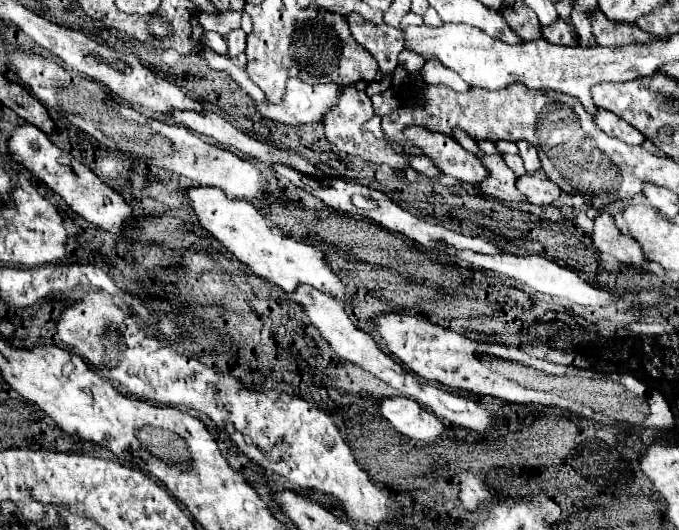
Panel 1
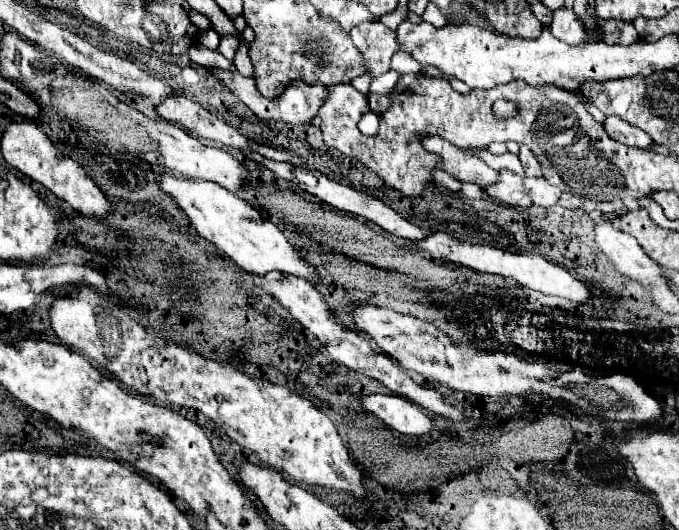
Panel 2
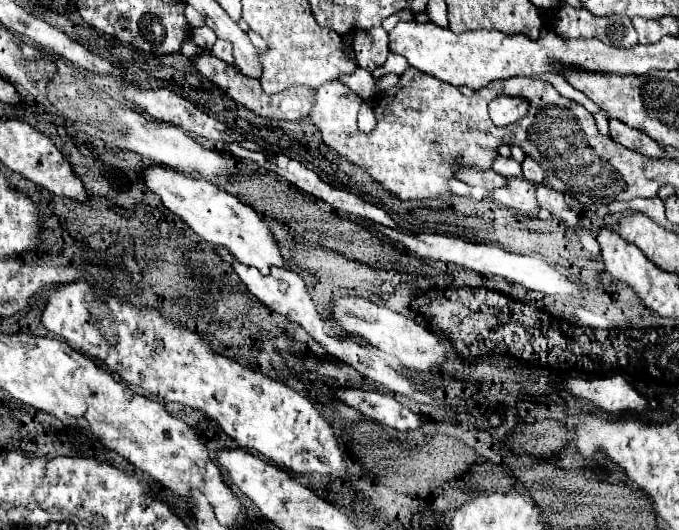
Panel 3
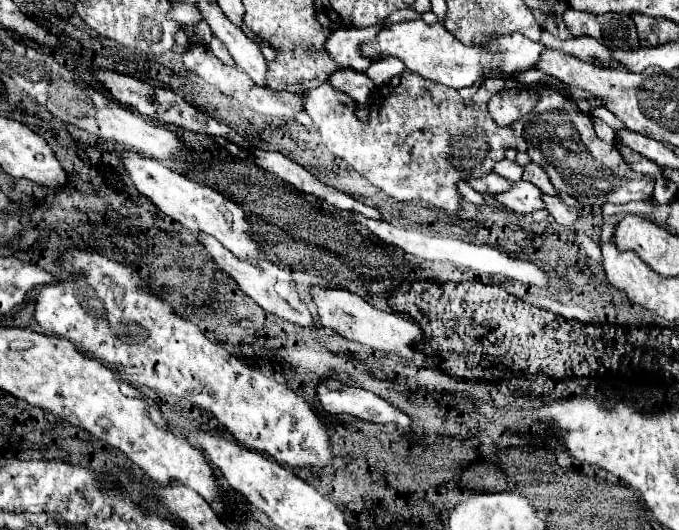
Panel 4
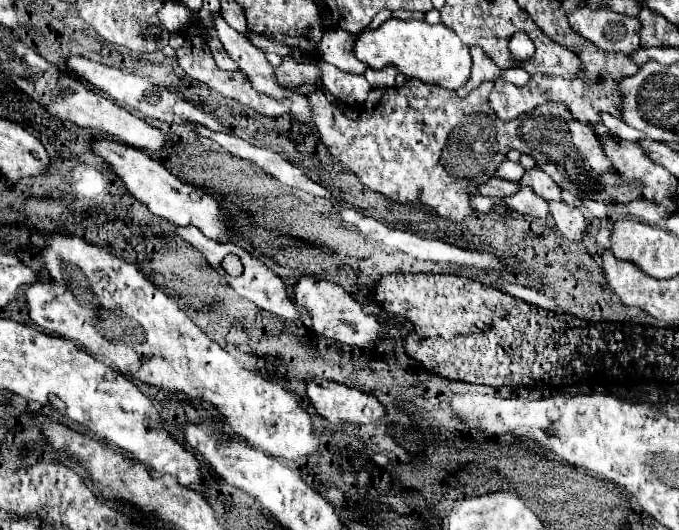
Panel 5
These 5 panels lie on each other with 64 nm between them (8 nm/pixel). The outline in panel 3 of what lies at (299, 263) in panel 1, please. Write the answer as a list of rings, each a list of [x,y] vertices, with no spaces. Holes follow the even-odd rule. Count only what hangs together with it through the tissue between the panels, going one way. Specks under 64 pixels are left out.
[[[146,166],[138,174],[138,178],[152,194],[156,194],[162,200],[168,212],[176,214],[200,238],[208,240],[210,244],[226,246],[236,256],[238,262],[246,266],[254,266],[260,272],[268,272],[270,266],[282,266],[282,254],[280,248],[276,246],[274,236],[266,228],[266,222],[248,204],[216,188],[212,182],[196,180],[192,176],[184,176],[176,170],[162,166]]]

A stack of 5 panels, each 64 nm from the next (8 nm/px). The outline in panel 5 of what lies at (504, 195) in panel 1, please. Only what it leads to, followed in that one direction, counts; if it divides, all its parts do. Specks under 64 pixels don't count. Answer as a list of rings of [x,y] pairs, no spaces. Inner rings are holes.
[[[520,188],[514,196],[504,198],[508,208],[520,214],[528,214],[534,218],[546,218],[548,216],[548,202],[544,202],[540,196],[532,192],[532,188]]]

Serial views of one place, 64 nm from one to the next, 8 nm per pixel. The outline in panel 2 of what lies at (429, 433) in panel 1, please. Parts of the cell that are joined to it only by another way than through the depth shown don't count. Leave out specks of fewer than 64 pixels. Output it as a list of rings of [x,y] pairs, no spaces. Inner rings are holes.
[[[370,394],[358,400],[364,412],[374,414],[386,426],[402,434],[422,436],[434,430],[430,416],[426,416],[416,404],[412,404],[406,398],[392,396],[392,394]]]

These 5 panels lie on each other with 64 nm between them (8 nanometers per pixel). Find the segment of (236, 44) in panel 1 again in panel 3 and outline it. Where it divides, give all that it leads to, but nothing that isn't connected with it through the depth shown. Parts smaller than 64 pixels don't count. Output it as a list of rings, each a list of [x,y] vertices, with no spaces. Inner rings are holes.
[[[216,40],[216,42],[214,42],[212,54],[218,56],[220,60],[228,62],[228,64],[234,64],[234,58],[232,58],[232,44],[228,44],[228,42],[224,42],[224,40]]]

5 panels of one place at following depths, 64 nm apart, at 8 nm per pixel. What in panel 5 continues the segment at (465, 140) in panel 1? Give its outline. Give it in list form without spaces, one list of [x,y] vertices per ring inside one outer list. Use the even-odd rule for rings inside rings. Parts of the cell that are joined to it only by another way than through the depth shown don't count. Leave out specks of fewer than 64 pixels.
[[[504,160],[500,164],[500,168],[496,170],[496,176],[498,178],[504,178],[504,180],[510,180],[510,182],[518,182],[524,176],[524,168],[520,164],[516,164],[516,162]]]

